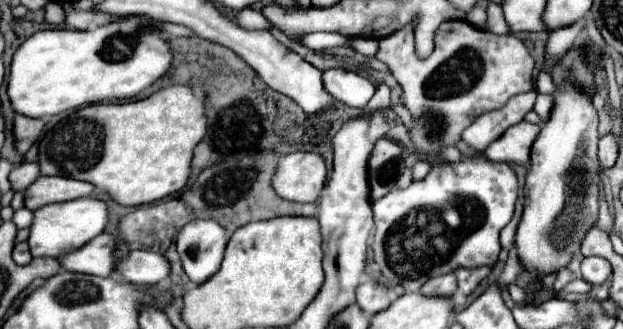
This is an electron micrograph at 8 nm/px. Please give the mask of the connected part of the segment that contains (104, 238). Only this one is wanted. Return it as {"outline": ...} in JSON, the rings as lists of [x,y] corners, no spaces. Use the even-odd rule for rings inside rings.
{"outline":[[[103,233],[79,249],[67,255],[59,255],[57,259],[61,261],[61,267],[65,271],[109,277],[113,273],[113,247],[115,247],[113,237]]]}

